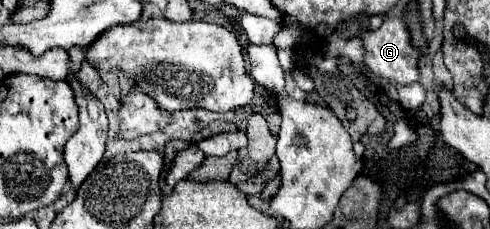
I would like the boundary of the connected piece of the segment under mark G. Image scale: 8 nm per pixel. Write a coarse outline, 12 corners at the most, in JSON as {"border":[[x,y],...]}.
{"border":[[385,18],[363,34],[373,74],[419,80],[419,52],[405,20]]}

